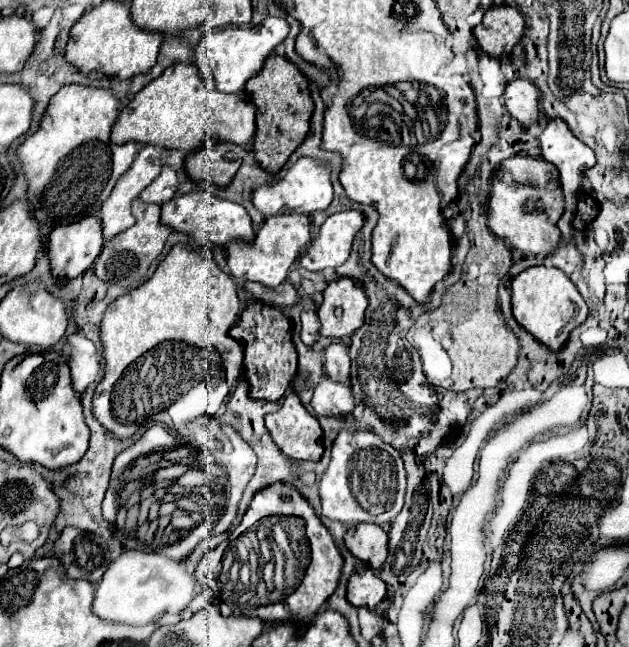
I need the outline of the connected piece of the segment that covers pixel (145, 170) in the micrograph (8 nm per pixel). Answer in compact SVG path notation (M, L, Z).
M144 145L142 151L136 155L132 167L126 171L124 179L120 179L120 183L116 183L114 191L110 193L110 197L104 201L102 209L100 209L100 219L102 219L102 229L104 229L104 239L112 239L114 235L118 235L120 231L128 229L130 223L134 221L132 213L130 213L130 203L142 193L142 189L146 189L148 183L152 183L162 167L164 167L164 159L166 159L166 149L164 147L158 147L158 145Z

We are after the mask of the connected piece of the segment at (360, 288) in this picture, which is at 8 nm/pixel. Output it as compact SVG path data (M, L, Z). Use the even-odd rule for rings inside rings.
M342 277L328 283L324 289L324 301L318 309L322 323L320 335L326 337L350 337L364 325L364 311L368 307L368 297L364 285Z

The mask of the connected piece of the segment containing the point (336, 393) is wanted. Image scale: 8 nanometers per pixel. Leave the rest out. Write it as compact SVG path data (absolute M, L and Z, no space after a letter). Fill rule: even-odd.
M324 377L316 387L312 397L312 409L316 417L342 417L354 409L352 389L348 385L332 383L332 379Z

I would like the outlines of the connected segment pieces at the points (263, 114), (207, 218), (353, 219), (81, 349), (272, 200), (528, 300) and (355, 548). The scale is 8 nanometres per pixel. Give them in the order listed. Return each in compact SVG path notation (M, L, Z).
M270 55L260 73L246 83L246 95L258 107L256 111L256 135L254 135L254 155L256 161L270 173L278 173L296 147L304 141L310 129L310 119L314 113L314 101L310 95L310 79L300 73L300 69L286 57Z
M186 193L186 195L176 195L174 199L166 201L162 205L162 223L168 225L174 231L184 231L196 239L198 245L226 245L230 241L242 239L242 241L252 241L254 239L254 227L252 219L246 213L246 209L238 203L232 203L228 199L214 197L210 193Z
M354 209L330 215L322 223L320 235L310 243L304 257L300 259L302 267L308 271L340 267L350 257L352 241L364 223L364 213Z
M74 333L66 339L62 355L68 359L74 391L84 393L86 387L96 381L100 371L100 357L96 345L90 339L86 339L82 333Z
M300 157L286 173L284 179L274 181L272 185L260 185L254 191L254 207L264 215L280 215L280 213L304 213L310 215L314 211L326 209L332 203L332 181L330 181L330 163L320 163L312 157Z
M530 267L512 279L512 313L516 321L526 327L538 341L550 349L560 349L570 331L586 321L588 307L576 285L558 267Z
M358 523L348 529L346 547L372 569L380 569L388 555L388 533L380 525Z

